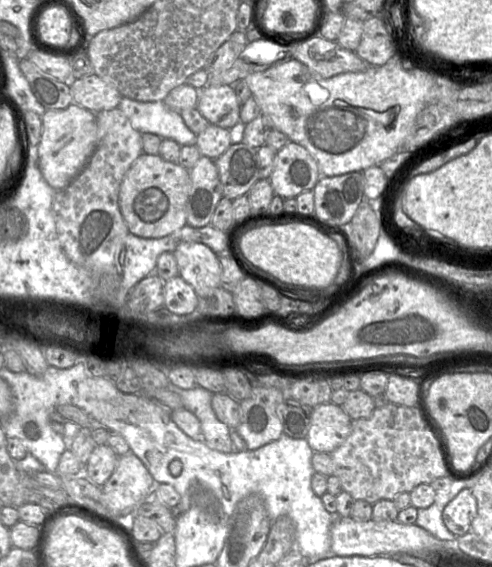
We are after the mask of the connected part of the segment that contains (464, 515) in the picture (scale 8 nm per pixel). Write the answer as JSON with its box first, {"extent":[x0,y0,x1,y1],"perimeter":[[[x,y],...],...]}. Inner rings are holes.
{"extent":[442,488,476,536],"perimeter":[[[465,488],[444,508],[442,519],[446,528],[453,535],[463,536],[470,531],[476,512],[476,499],[471,489]]]}

